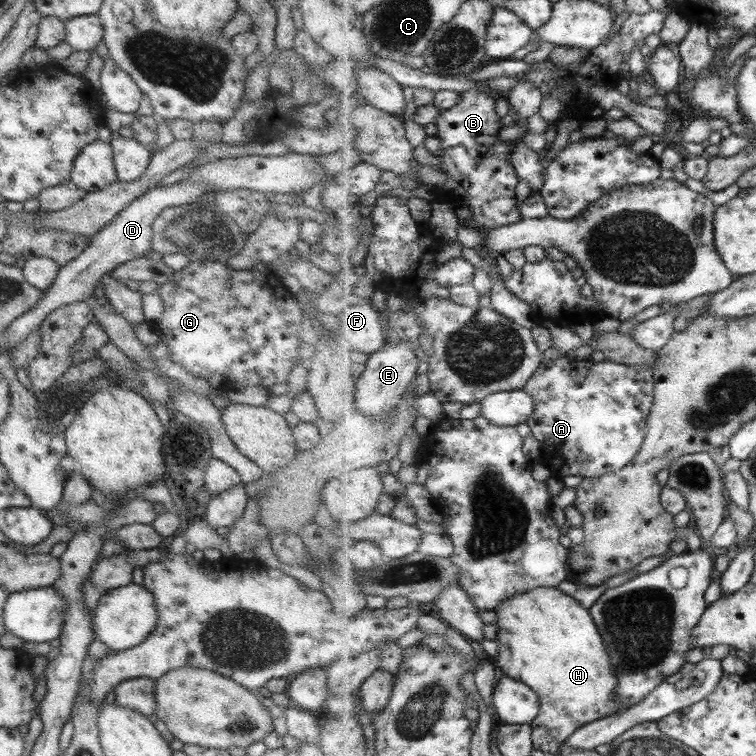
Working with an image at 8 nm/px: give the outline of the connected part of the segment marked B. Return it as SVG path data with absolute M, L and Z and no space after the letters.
M466 89L462 101L454 108L444 110L438 117L438 133L436 134L444 149L442 149L441 170L448 176L444 185L433 187L437 202L455 203L455 208L466 204L473 212L471 226L485 233L502 226L511 226L522 220L522 210L518 205L517 188L521 182L517 166L513 163L513 154L522 140L502 140L502 125L496 106L499 96L489 90Z

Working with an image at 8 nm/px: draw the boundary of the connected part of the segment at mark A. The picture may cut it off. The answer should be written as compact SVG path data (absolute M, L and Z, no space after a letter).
M585 353L546 359L525 388L528 394L534 394L534 400L538 402L536 411L527 424L535 438L542 443L541 460L552 474L559 478L596 478L625 469L632 461L637 460L638 454L646 444L649 416L653 413L657 400L656 389L657 378L652 368L627 366L625 363L610 360L596 364Z

